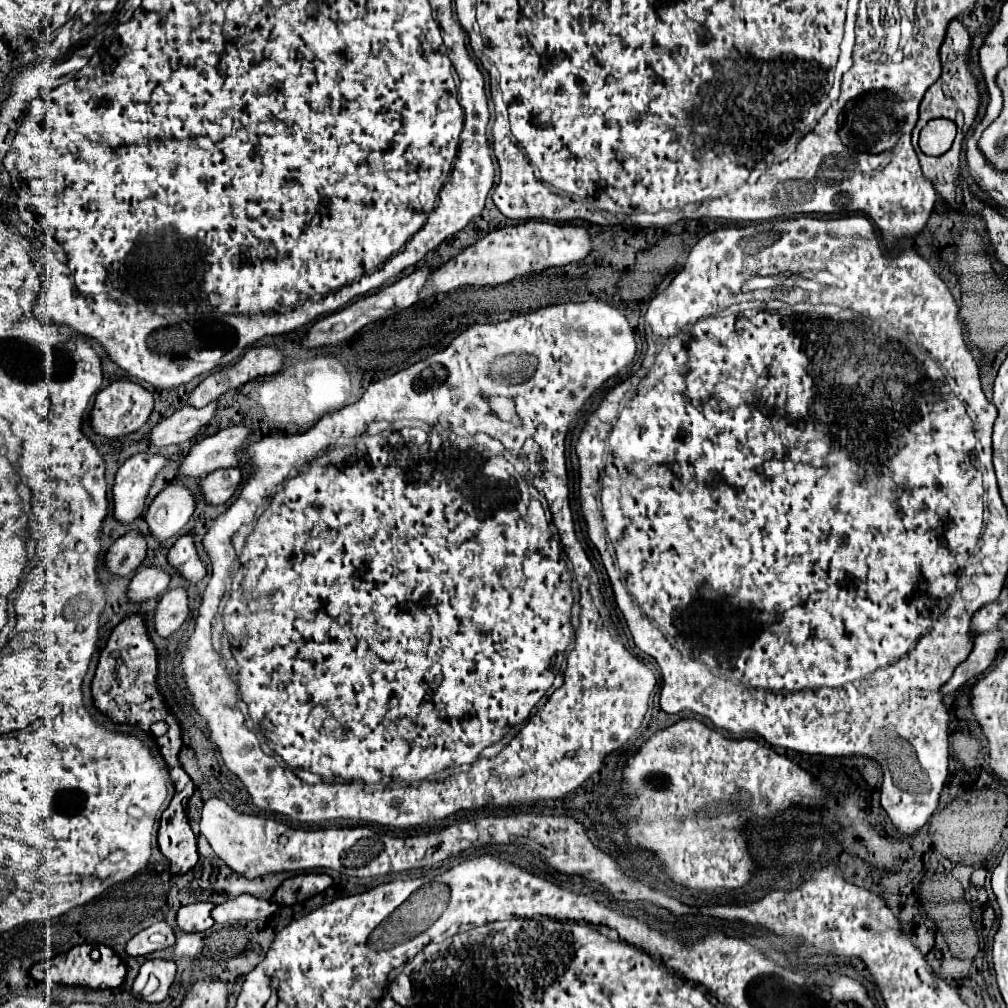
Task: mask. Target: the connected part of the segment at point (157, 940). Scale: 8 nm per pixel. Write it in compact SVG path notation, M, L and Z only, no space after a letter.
M161 920L161 922L155 922L153 926L141 930L139 934L135 934L127 942L125 952L129 956L145 956L145 954L151 954L155 950L169 948L173 944L175 944L175 932L165 920Z

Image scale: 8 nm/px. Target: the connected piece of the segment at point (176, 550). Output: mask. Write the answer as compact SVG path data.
M187 532L181 538L177 538L177 542L169 550L169 564L173 568L177 568L187 580L199 582L205 578L207 566L199 558L199 552L197 552L193 540L195 540L193 532Z

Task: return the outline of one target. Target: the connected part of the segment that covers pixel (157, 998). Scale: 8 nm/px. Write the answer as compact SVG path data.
M159 958L147 960L147 962L141 966L141 970L139 970L137 978L135 978L133 994L135 994L135 996L141 996L145 984L147 984L147 980L149 980L149 976L153 974L153 976L157 976L157 980L159 980L159 988L157 988L153 994L145 996L143 1000L153 1002L153 1004L165 1000L171 984L173 984L173 980L175 980L175 972L177 972L177 964L175 964L173 960L159 960Z

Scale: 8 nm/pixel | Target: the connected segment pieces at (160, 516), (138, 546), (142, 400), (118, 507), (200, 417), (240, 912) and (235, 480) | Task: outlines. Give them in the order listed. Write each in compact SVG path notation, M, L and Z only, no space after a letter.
M169 482L149 506L145 518L149 530L159 542L173 538L193 516L195 504L195 494L189 486Z
M129 530L117 538L105 556L105 566L117 576L133 574L147 554L147 536L139 530Z
M117 380L103 388L97 394L93 412L91 412L91 426L97 434L117 438L117 436L127 436L135 430L139 430L151 416L153 410L153 396L147 392L143 386L131 382L131 380Z
M137 452L121 464L113 484L113 508L119 522L129 524L141 516L151 484L167 464L167 456L151 452Z
M217 400L209 402L203 408L183 406L173 416L165 418L151 430L151 444L155 446L169 446L169 444L181 444L187 440L193 440L199 430L211 422L217 410Z
M251 894L227 900L213 908L211 916L215 922L237 922L237 920L259 920L271 916L279 906L271 900L261 900Z
M241 468L215 470L201 478L201 490L209 504L225 504L241 484Z

